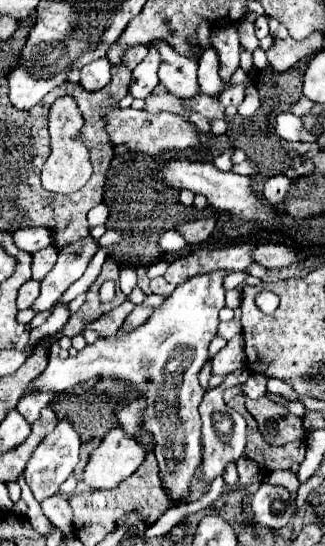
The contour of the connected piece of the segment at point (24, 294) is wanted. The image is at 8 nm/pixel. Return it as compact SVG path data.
M35 280L25 282L25 284L19 288L17 308L19 308L19 310L27 310L27 308L29 308L29 306L35 302L37 294L39 294L39 282L35 282Z

